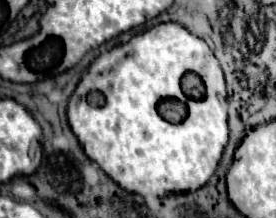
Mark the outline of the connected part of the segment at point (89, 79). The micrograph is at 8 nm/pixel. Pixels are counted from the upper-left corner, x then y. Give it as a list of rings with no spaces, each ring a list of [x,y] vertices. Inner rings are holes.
[[[159,23],[151,29],[147,29],[141,35],[135,35],[129,43],[119,45],[103,55],[99,55],[89,71],[83,75],[81,83],[77,85],[75,93],[71,95],[69,107],[67,107],[67,119],[69,127],[77,135],[85,155],[95,161],[117,185],[121,185],[129,193],[137,193],[141,197],[145,195],[167,195],[167,193],[185,193],[185,191],[197,191],[201,189],[211,175],[217,171],[217,165],[221,161],[221,155],[225,151],[229,141],[228,129],[228,101],[225,91],[225,79],[219,61],[207,47],[207,43],[193,33],[189,33],[179,23]],[[187,71],[197,73],[207,89],[207,95],[203,101],[193,101],[183,95],[181,91],[181,79]],[[99,91],[105,97],[105,105],[91,105],[89,93]],[[163,99],[179,99],[187,105],[187,117],[179,123],[165,121],[157,105]]]

